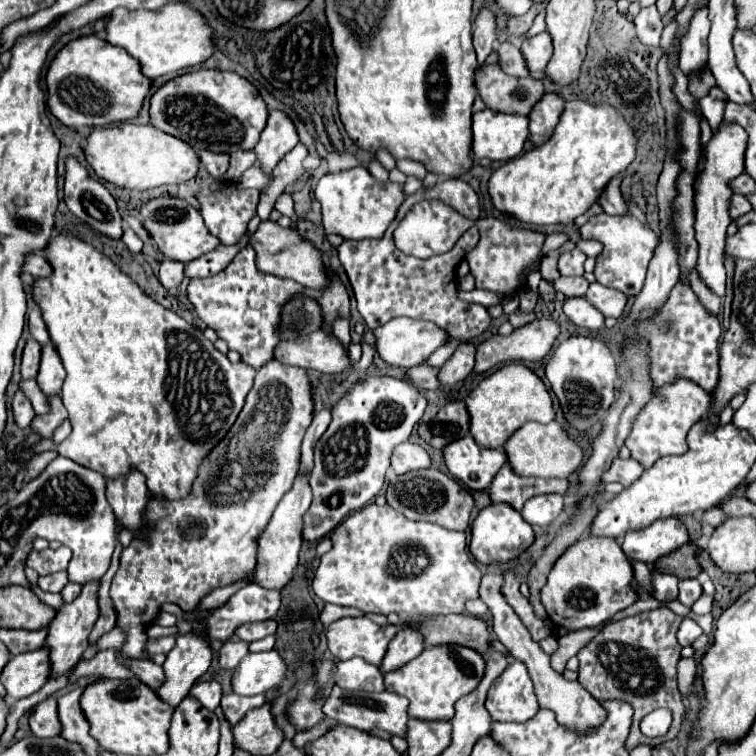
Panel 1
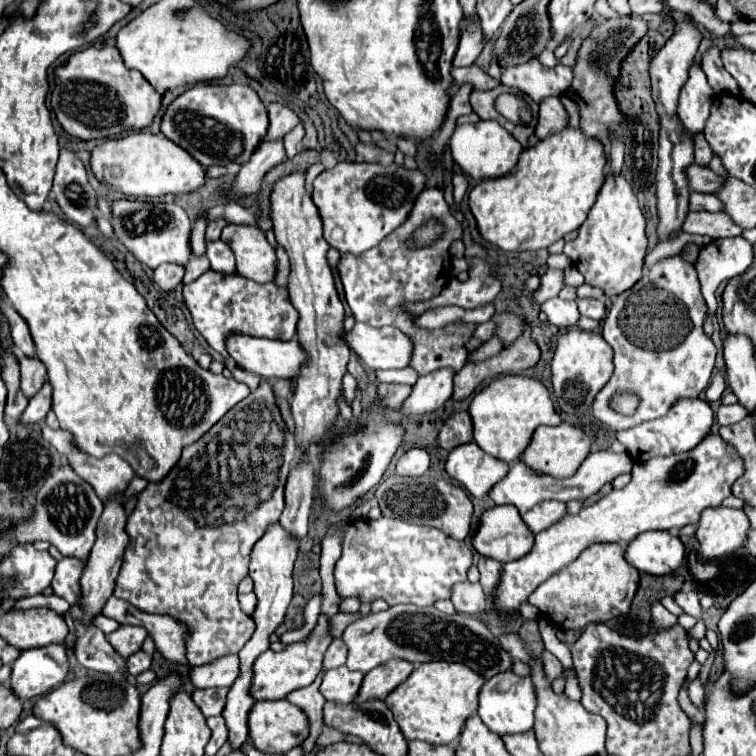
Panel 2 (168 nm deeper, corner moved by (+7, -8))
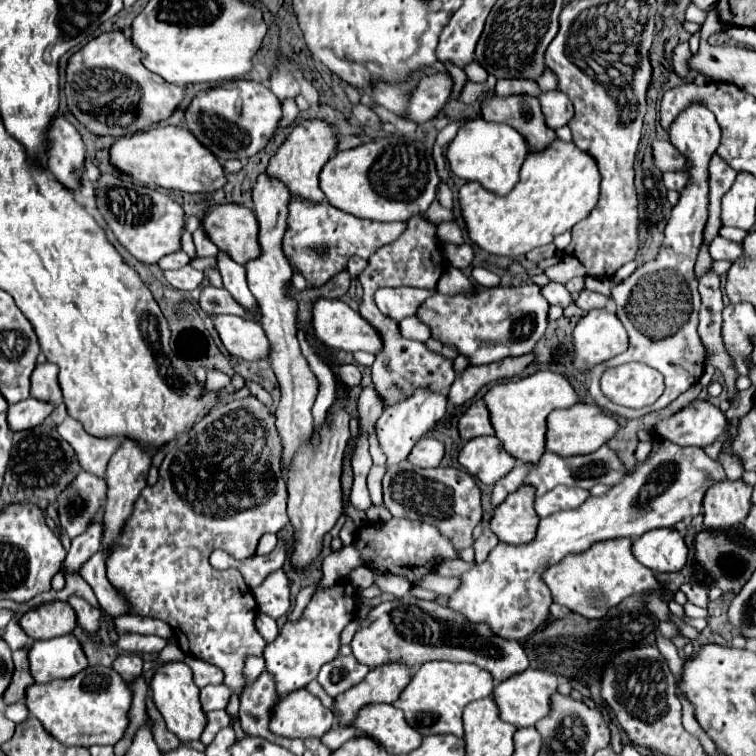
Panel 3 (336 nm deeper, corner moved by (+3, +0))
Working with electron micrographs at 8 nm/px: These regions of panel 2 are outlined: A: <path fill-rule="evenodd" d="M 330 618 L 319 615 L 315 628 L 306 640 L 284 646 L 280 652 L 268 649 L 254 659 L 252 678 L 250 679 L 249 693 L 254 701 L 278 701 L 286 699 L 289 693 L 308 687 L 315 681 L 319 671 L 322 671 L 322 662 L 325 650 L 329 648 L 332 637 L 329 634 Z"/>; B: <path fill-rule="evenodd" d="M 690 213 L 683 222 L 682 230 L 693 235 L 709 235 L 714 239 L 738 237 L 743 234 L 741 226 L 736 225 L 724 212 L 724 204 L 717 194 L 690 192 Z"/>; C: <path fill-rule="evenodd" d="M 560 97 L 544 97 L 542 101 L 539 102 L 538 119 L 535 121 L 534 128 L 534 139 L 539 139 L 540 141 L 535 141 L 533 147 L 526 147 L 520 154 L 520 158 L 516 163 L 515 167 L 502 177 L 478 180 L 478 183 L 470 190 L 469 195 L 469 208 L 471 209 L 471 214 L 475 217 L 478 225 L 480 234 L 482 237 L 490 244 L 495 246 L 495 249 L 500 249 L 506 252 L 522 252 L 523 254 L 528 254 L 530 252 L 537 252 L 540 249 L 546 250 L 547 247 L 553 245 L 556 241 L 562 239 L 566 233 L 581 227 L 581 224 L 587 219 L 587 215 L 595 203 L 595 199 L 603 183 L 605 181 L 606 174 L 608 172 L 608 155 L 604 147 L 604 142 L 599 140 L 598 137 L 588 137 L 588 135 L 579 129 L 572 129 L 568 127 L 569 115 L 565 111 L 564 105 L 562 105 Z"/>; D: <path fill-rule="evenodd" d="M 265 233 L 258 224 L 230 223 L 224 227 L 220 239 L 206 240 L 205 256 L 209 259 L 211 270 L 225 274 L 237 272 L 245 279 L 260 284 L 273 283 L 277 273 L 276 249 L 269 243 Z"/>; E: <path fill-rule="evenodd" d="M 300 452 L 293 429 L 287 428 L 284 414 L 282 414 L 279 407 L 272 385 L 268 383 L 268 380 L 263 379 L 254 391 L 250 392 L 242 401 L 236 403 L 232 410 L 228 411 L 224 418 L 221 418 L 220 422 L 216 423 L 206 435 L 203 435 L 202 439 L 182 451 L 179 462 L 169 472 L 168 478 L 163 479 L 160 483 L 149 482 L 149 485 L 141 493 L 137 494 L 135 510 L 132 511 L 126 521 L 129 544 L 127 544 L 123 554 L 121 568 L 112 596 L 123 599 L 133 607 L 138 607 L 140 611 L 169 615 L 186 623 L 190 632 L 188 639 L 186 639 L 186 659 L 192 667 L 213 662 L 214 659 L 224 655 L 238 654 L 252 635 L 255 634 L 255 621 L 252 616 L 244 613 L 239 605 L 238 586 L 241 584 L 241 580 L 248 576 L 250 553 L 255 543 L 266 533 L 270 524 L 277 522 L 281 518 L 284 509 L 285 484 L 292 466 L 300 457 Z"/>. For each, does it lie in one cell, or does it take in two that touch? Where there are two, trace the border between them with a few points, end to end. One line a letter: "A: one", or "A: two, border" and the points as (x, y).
A: one
B: two, border (690, 211), (707, 211), (723, 212)
C: two, border (567, 127), (565, 126), (540, 140)
D: two, border (220, 239), (226, 242), (232, 250), (236, 271)
E: one

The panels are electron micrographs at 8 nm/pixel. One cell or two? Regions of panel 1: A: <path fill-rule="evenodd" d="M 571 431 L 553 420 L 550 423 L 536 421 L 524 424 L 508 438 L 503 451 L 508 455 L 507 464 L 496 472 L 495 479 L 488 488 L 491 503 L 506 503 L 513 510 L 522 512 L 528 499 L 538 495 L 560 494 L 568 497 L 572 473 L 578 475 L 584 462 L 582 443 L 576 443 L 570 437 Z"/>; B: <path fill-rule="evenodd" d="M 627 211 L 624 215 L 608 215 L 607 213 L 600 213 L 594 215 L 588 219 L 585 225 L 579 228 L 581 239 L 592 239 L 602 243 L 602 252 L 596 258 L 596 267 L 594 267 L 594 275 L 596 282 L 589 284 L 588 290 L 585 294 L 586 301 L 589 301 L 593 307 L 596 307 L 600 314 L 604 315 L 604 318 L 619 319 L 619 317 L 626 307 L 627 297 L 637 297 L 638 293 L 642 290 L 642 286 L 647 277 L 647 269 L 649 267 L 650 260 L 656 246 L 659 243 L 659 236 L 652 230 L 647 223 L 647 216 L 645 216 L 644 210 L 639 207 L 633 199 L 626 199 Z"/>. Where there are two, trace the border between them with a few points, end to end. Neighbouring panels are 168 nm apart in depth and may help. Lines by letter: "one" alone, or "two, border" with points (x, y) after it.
A: two, border (507, 464), (515, 472), (524, 476), (540, 476), (544, 478), (568, 477), (571, 479)
B: two, border (596, 282), (600, 282), (610, 288), (616, 288), (627, 296)

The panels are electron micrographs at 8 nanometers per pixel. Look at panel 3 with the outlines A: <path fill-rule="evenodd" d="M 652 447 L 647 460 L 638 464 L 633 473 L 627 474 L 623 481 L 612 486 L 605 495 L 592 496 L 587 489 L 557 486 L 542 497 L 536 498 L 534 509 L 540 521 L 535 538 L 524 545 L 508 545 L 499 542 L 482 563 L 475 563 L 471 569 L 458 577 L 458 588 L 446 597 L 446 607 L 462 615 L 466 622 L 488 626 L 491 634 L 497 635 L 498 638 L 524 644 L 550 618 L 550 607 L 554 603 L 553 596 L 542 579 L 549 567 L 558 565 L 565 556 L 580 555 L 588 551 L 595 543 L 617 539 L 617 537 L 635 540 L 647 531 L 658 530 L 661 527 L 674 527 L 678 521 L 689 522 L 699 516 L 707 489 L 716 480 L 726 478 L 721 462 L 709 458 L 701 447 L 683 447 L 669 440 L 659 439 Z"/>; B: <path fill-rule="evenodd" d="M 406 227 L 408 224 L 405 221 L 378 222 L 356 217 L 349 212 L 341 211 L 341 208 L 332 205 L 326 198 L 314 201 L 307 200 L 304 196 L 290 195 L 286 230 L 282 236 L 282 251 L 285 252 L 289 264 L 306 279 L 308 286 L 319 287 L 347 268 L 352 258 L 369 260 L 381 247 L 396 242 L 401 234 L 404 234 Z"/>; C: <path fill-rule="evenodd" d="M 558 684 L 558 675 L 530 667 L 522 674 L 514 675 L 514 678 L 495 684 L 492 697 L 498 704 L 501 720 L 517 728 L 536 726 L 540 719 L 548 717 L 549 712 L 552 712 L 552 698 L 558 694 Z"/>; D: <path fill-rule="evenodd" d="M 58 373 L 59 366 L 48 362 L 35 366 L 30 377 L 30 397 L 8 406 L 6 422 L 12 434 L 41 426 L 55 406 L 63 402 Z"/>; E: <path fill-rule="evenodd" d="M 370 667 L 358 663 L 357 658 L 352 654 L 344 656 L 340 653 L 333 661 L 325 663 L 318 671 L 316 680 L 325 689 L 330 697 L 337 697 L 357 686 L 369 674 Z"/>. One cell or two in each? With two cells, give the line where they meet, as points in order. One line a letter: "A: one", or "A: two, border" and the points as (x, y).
A: two, border (591, 496), (574, 508), (557, 510), (540, 518)
B: one
C: one
D: two, border (30, 397), (33, 396), (42, 401), (51, 402), (54, 406)
E: one

